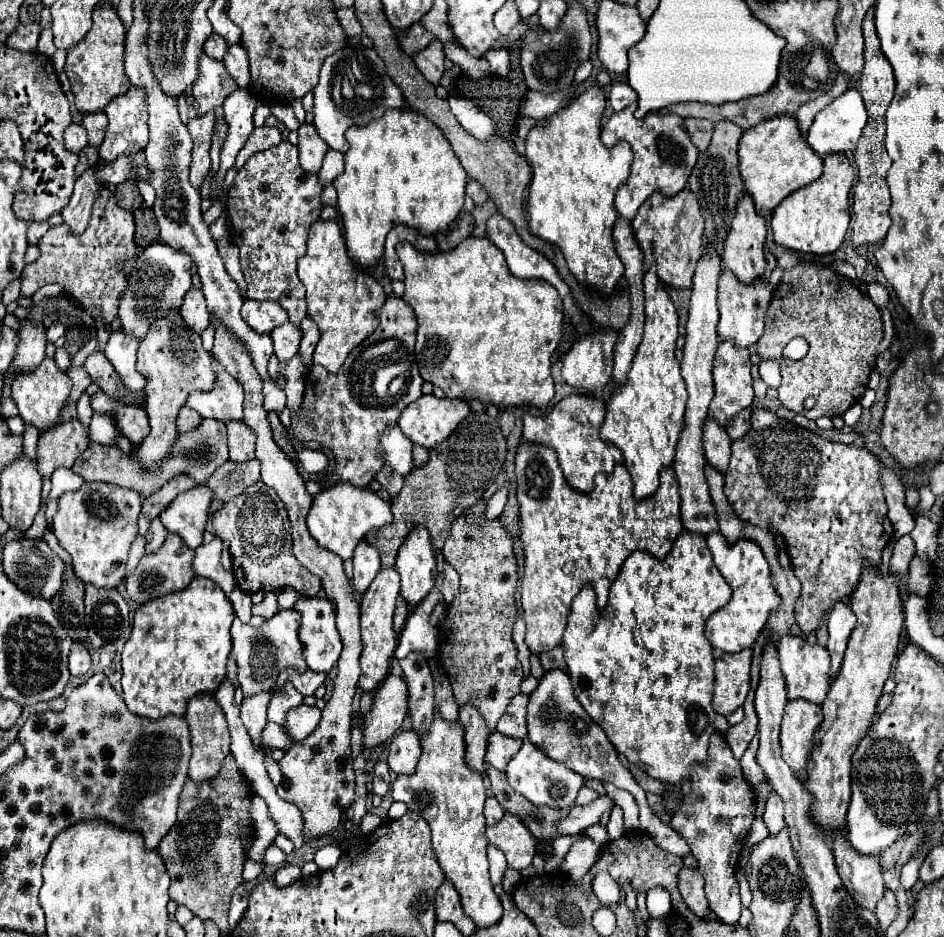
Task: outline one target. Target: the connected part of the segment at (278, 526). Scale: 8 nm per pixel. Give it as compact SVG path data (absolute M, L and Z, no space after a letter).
M261 481L213 513L213 531L221 541L229 541L233 573L243 591L267 593L293 587L297 593L313 597L319 593L321 581L293 557L289 529L289 517L283 501Z

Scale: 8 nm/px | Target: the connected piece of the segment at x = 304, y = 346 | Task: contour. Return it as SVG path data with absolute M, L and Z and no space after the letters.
M305 317L303 323L301 323L301 331L303 331L303 339L301 339L301 345L299 345L299 357L305 365L305 371L309 371L309 367L313 365L313 351L315 351L315 345L319 341L319 329L317 325L311 321L311 317Z

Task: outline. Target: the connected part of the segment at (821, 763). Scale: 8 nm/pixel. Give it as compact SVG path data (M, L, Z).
M865 563L861 581L851 593L851 609L857 615L857 625L849 637L841 671L833 679L821 705L825 719L817 733L805 781L805 787L815 797L811 815L827 831L845 827L845 815L851 801L851 755L871 727L877 699L881 697L883 685L891 675L891 667L899 651L903 631L903 599L897 575L883 575L877 567Z

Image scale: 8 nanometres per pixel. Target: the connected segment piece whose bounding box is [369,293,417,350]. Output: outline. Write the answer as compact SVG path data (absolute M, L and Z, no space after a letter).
M393 293L387 295L385 305L379 309L379 327L369 337L369 341L385 341L385 339L397 339L407 349L415 346L415 331L417 331L417 319L413 317L413 309Z

